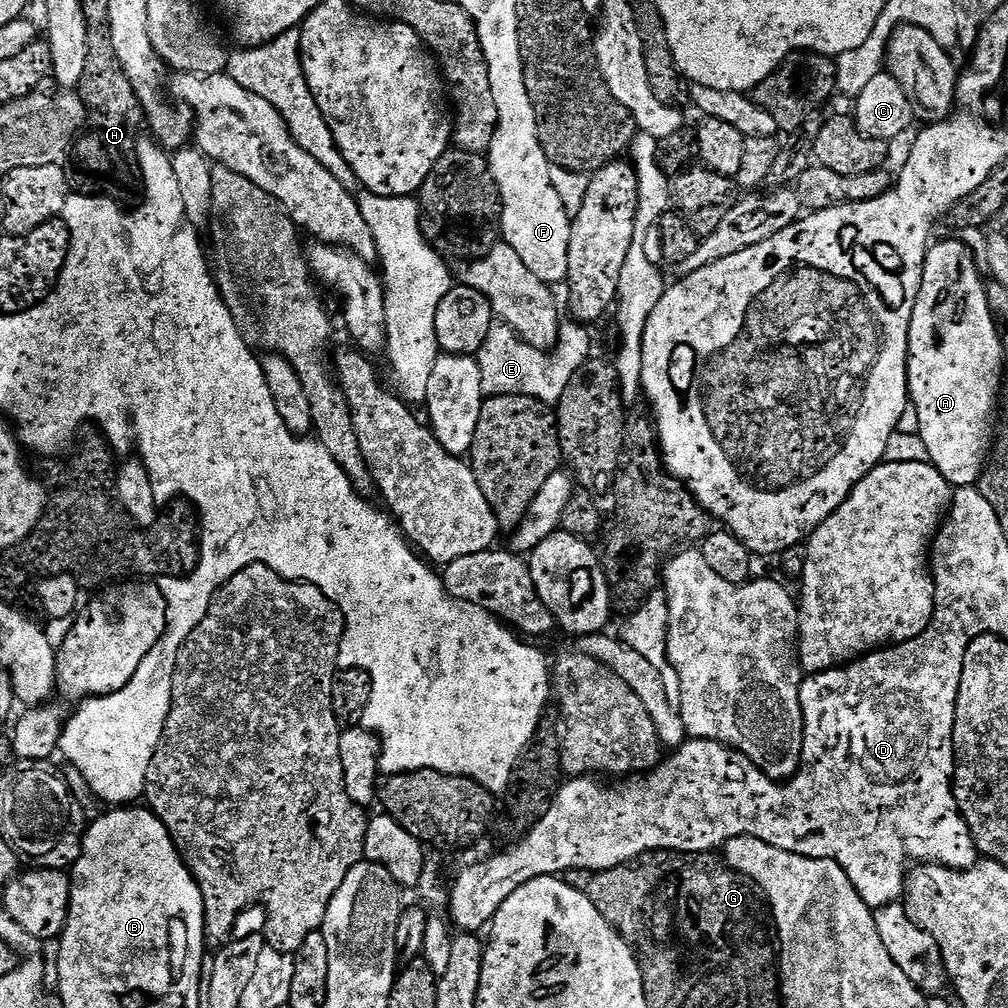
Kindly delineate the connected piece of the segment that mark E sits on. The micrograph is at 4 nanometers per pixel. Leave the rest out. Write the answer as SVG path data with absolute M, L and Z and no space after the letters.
M493 323L490 334L486 334L486 342L478 353L485 397L533 396L535 400L541 400L549 406L560 403L563 392L570 386L571 378L590 359L592 352L592 340L584 329L587 327L571 323L561 327L558 347L549 352L528 344L509 324Z

